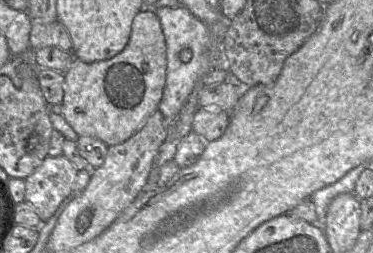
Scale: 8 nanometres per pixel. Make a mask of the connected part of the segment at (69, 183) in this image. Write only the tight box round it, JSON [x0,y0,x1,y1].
[25,156,78,222]

